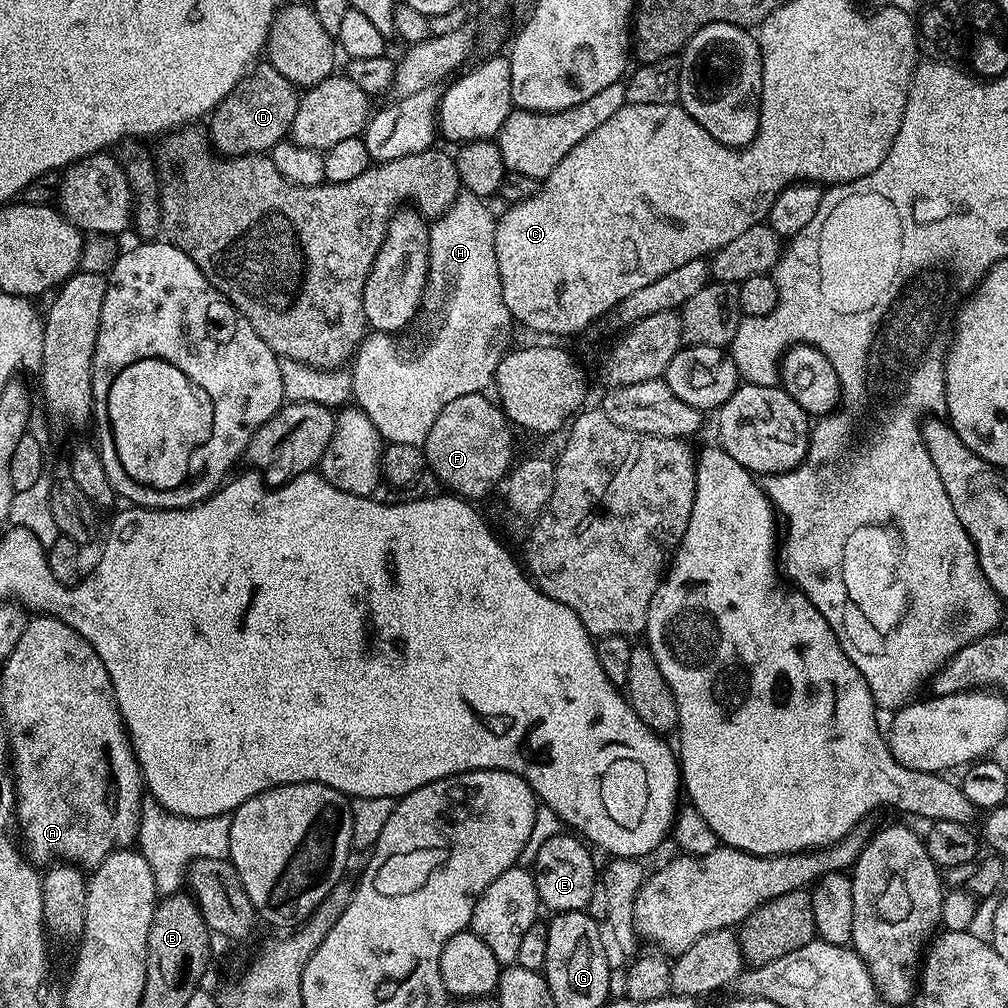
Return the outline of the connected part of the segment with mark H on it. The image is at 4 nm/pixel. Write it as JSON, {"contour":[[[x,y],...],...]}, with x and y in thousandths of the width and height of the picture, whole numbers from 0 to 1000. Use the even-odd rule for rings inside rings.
{"contour":[[[457,188],[425,227],[424,289],[437,293],[437,318],[425,342],[410,353],[400,353],[389,342],[388,332],[365,331],[347,358],[348,396],[367,415],[378,438],[420,441],[442,399],[450,399],[458,391],[479,390],[480,384],[489,380],[491,365],[502,345],[500,332],[506,314],[498,296],[490,248],[493,215],[480,202],[477,195]]]}

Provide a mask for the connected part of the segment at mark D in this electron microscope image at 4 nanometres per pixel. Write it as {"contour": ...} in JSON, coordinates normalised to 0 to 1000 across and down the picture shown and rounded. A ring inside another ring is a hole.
{"contour":[[[269,65],[255,66],[235,83],[231,91],[224,93],[224,97],[208,113],[210,124],[204,127],[204,131],[208,136],[209,146],[222,157],[265,152],[289,132],[292,113],[297,104],[298,95],[295,88],[286,79],[280,77],[280,73],[276,73]]]}

